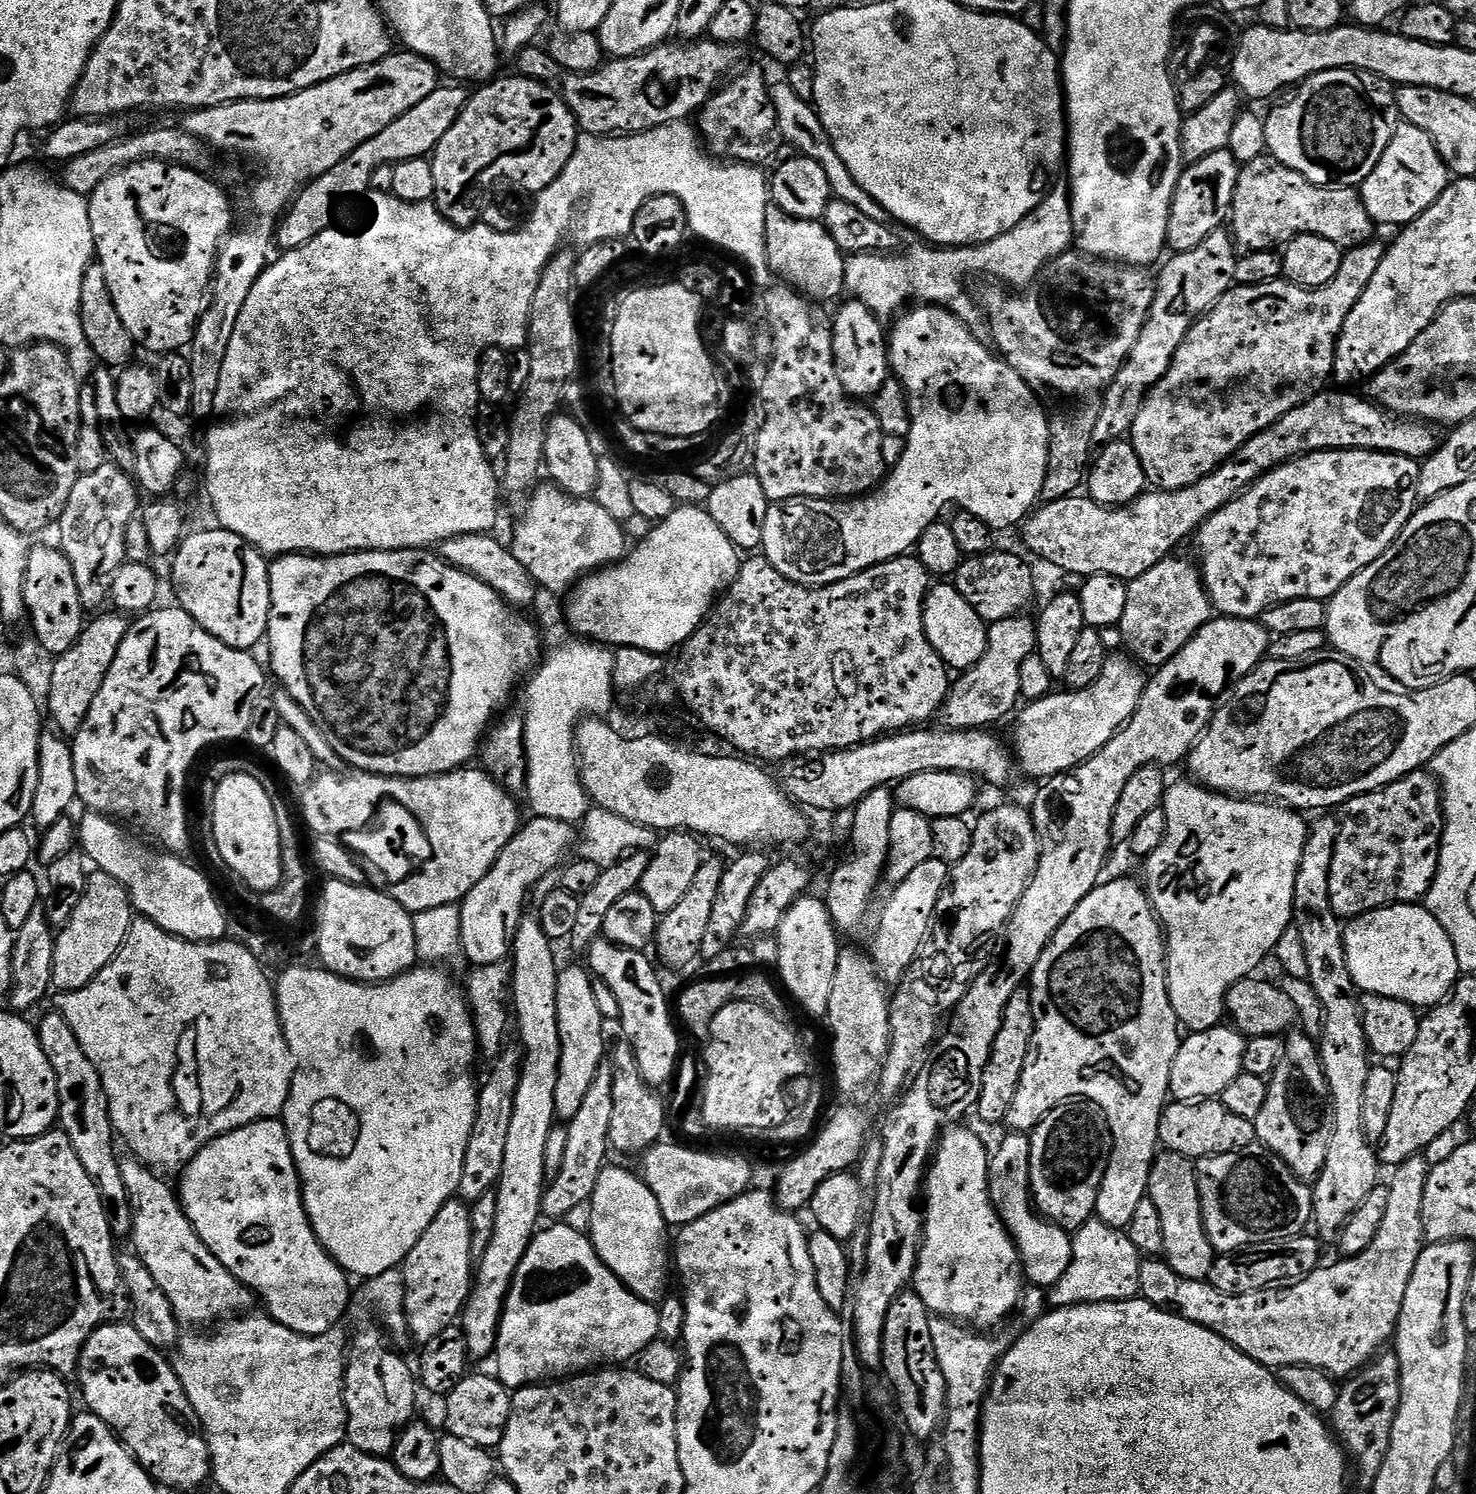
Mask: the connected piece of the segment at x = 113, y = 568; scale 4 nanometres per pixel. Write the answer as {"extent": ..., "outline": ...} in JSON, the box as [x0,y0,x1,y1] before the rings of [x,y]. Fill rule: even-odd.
{"extent":[58,462,141,610],"outline":[[[105,462],[98,470],[76,477],[74,490],[70,490],[70,498],[58,521],[58,547],[74,570],[78,598],[82,598],[86,610],[100,610],[109,603],[112,579],[126,562],[126,530],[141,511],[140,499],[135,479],[117,464]]]}

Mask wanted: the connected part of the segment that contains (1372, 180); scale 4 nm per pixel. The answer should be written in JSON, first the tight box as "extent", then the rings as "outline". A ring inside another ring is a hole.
{"extent":[1358,122,1449,226],"outline":[[[1400,122],[1378,166],[1374,166],[1370,178],[1363,180],[1358,191],[1373,225],[1403,226],[1430,210],[1430,206],[1438,202],[1442,190],[1446,190],[1449,182],[1448,167],[1438,154],[1430,134],[1426,134],[1426,130],[1418,130],[1418,126]]]}

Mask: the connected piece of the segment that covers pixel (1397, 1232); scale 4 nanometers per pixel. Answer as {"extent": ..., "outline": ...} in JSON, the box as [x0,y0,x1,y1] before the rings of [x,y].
{"extent":[1140,1155,1430,1378],"outline":[[[1423,1155],[1412,1156],[1406,1162],[1395,1165],[1392,1181],[1386,1184],[1390,1194],[1386,1215],[1374,1242],[1362,1250],[1362,1254],[1337,1259],[1337,1264],[1325,1263],[1315,1268],[1305,1280],[1289,1283],[1287,1287],[1273,1286],[1261,1292],[1227,1296],[1207,1280],[1182,1278],[1169,1264],[1160,1258],[1144,1258],[1140,1261],[1140,1296],[1156,1308],[1186,1318],[1230,1342],[1244,1356],[1265,1368],[1279,1370],[1301,1364],[1321,1368],[1333,1378],[1351,1378],[1376,1359],[1384,1343],[1393,1339],[1396,1323],[1402,1310],[1402,1298],[1406,1298],[1406,1286],[1410,1286],[1410,1274],[1418,1266],[1418,1254],[1426,1247],[1422,1226],[1422,1198],[1430,1167]]]}

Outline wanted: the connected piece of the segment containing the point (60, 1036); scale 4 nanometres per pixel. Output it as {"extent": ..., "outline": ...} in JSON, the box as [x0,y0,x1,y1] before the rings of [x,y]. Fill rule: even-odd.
{"extent":[36,1010,132,1237],"outline":[[[59,1010],[51,1011],[38,1020],[36,1033],[38,1042],[42,1042],[42,1054],[46,1054],[46,1058],[50,1061],[50,1070],[54,1070],[54,1078],[58,1082],[59,1127],[70,1138],[70,1146],[74,1146],[74,1154],[78,1154],[78,1162],[82,1162],[86,1174],[90,1174],[90,1182],[98,1186],[98,1194],[108,1215],[113,1237],[131,1237],[132,1207],[128,1201],[126,1186],[122,1182],[120,1160],[118,1155],[116,1156],[117,1141],[114,1139],[114,1129],[102,1078],[98,1070],[94,1070],[94,1062],[86,1058],[86,1050],[82,1050],[82,1042],[78,1042],[78,1034],[70,1030],[70,1022],[66,1022],[66,1018]]]}

